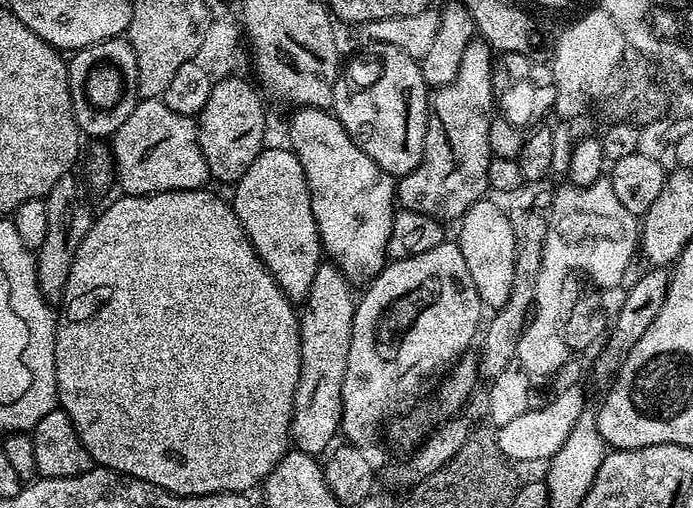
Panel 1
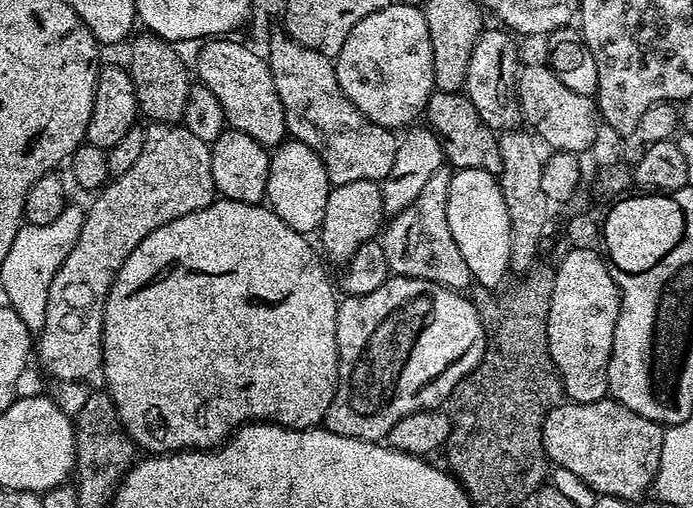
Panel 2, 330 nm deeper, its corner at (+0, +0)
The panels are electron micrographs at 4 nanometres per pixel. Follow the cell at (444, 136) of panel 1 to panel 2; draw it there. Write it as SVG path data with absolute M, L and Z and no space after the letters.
M447 167L439 168L434 178L422 186L422 194L418 194L410 206L387 221L382 232L382 243L389 273L422 278L457 290L464 290L467 284L473 283L462 253L454 243L454 234L450 234L450 222L446 222L446 202L450 198L451 181L452 172Z

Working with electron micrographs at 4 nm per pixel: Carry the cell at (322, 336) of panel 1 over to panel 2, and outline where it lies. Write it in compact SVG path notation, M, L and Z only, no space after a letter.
M363 180L335 185L326 198L326 214L318 229L321 244L319 247L329 261L332 259L334 263L340 264L339 266L347 265L349 258L358 250L358 246L362 246L367 240L377 239L385 220L382 187L377 181Z

